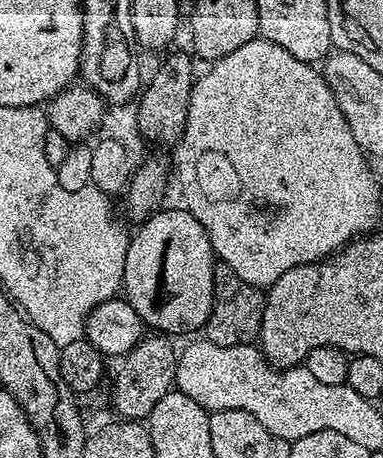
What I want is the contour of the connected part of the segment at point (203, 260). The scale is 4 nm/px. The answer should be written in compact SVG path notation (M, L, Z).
M165 206L152 213L138 228L141 229L130 235L127 246L123 281L124 299L128 300L135 314L139 314L141 323L152 329L154 333L168 334L173 338L178 338L177 336L183 335L184 332L200 333L209 321L213 305L213 265L215 263L213 247L203 226L191 213L186 212L184 207Z

